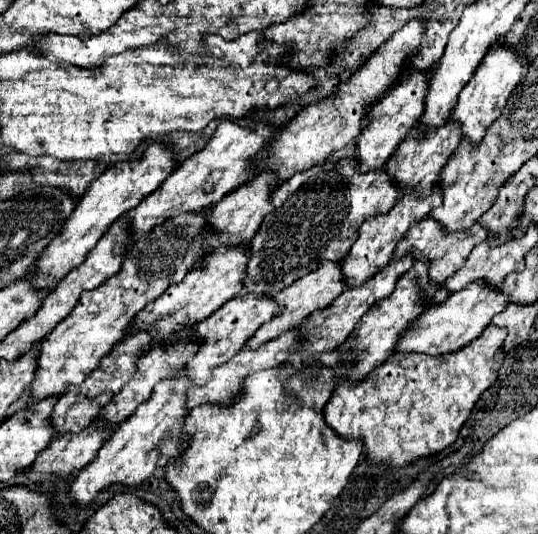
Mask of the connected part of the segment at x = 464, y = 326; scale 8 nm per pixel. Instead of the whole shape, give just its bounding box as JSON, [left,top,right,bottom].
[394,281,506,355]

